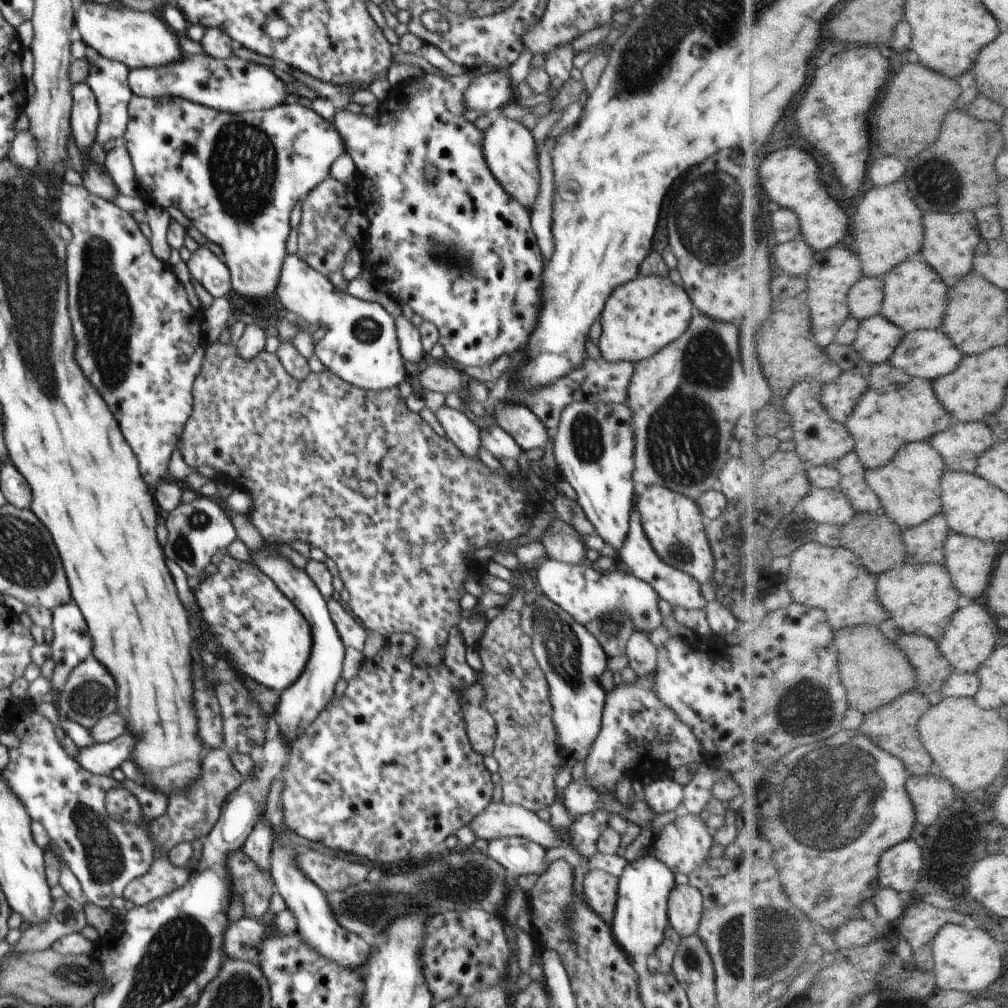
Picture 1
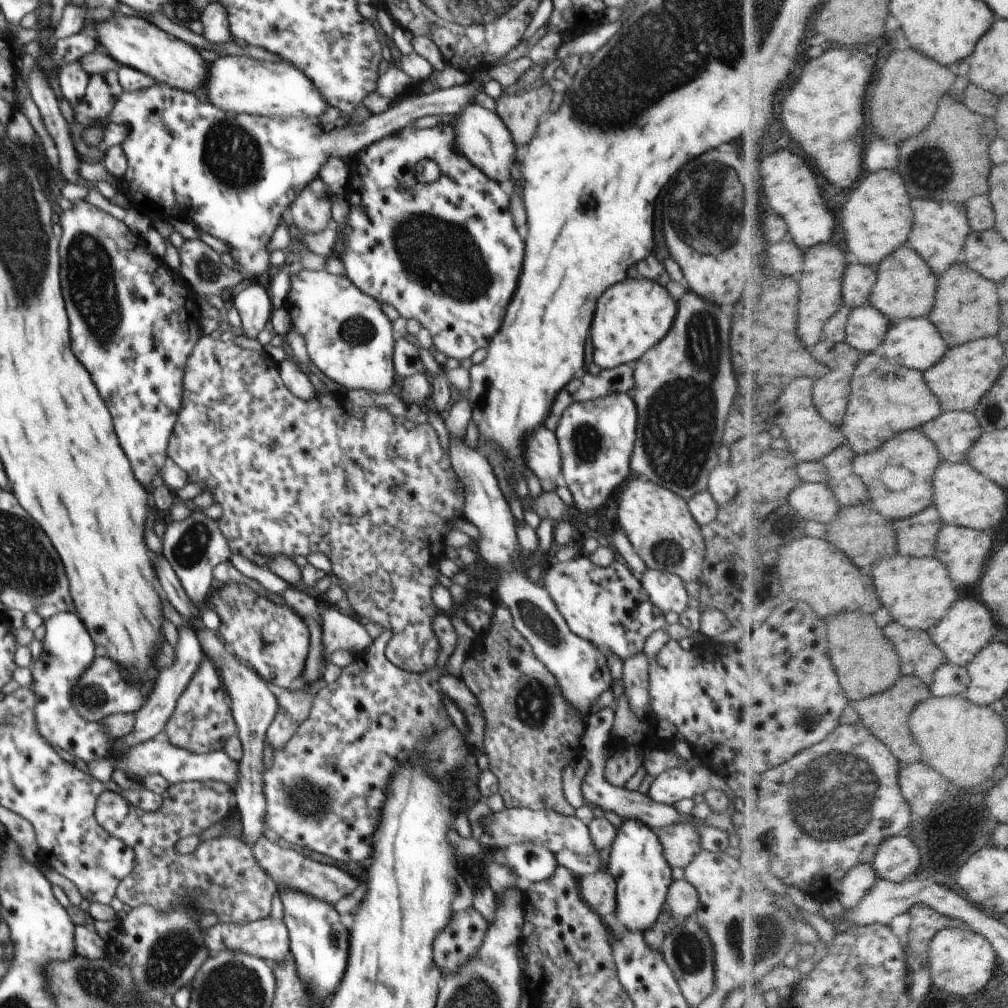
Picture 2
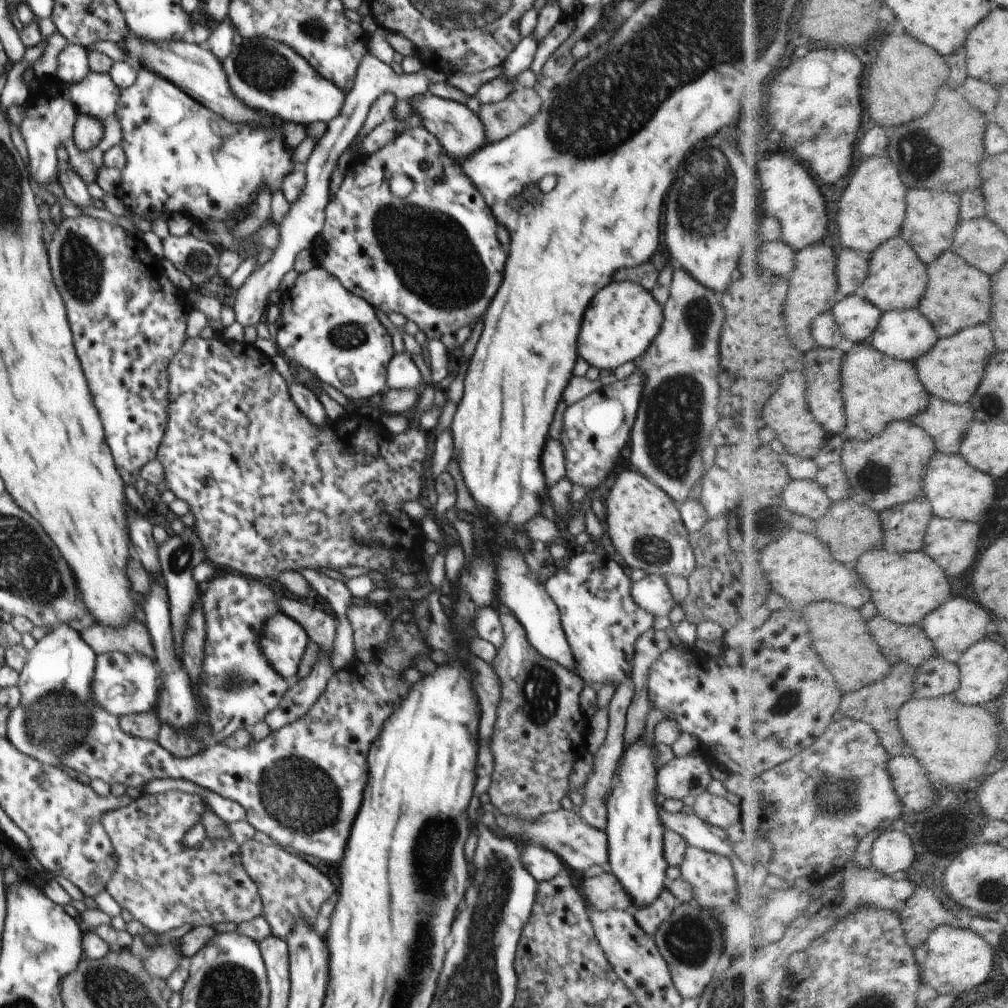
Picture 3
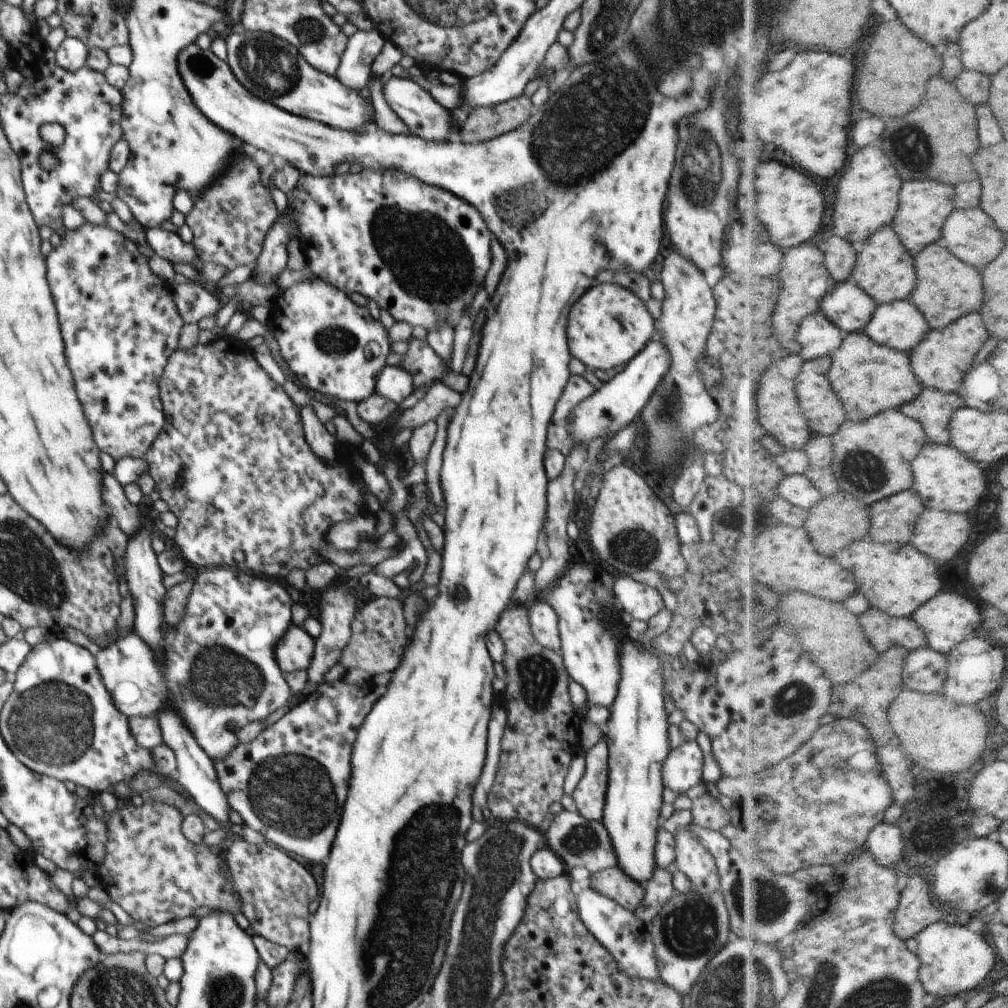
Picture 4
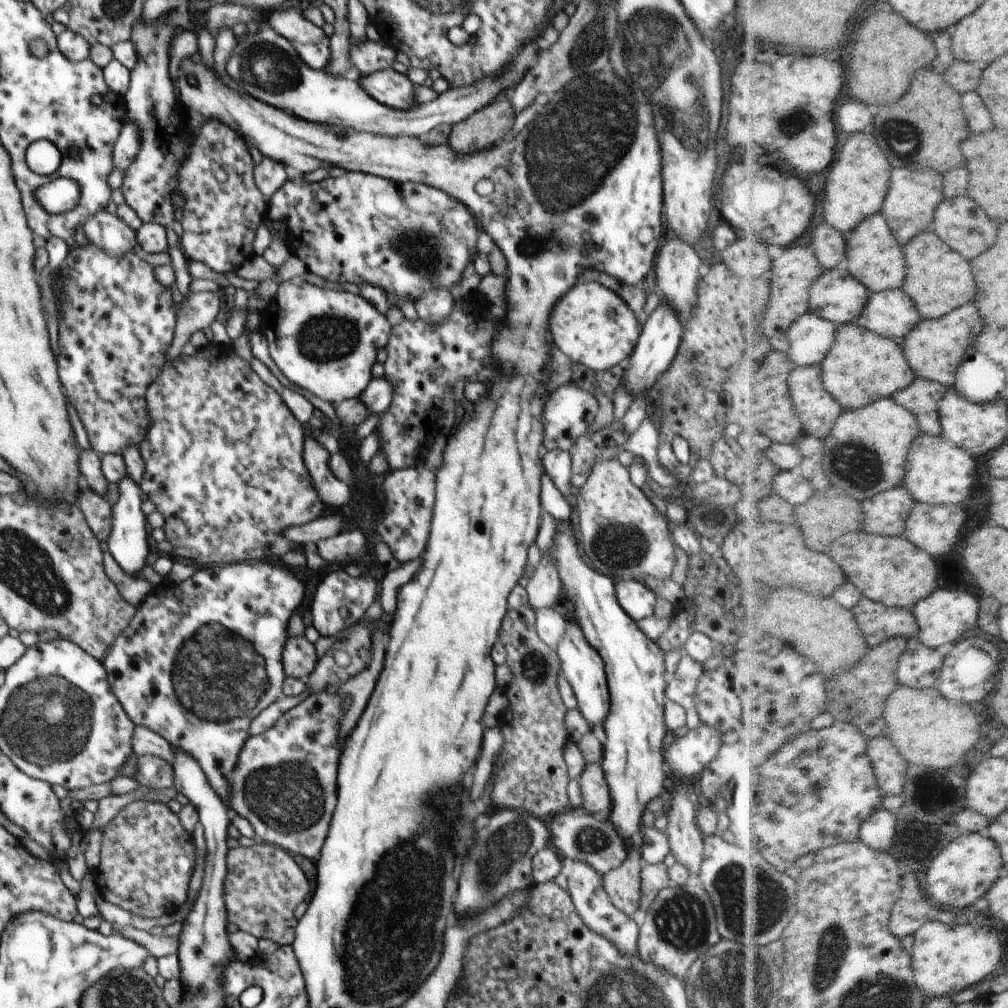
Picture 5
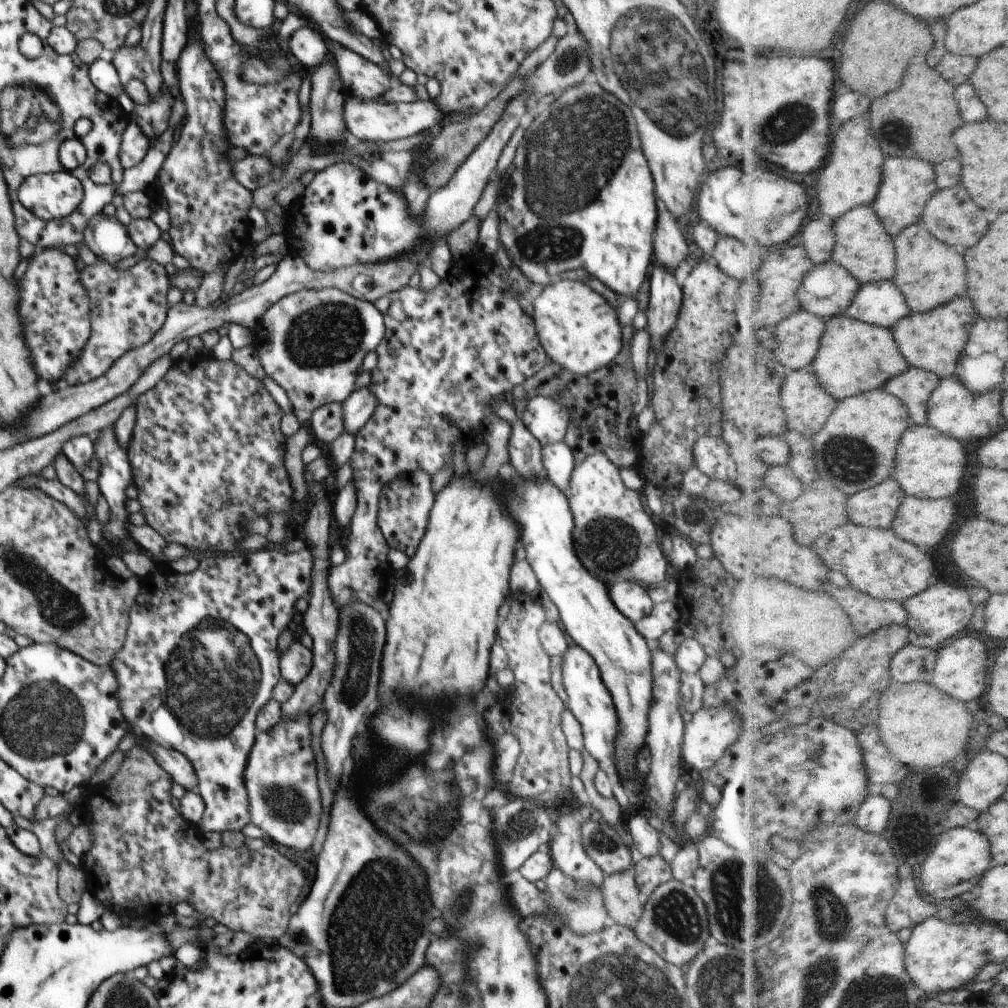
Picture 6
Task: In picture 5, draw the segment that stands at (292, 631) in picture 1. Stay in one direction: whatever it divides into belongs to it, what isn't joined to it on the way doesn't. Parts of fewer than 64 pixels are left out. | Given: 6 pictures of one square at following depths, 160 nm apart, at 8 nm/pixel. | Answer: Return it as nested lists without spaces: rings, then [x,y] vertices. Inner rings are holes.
[[[305,635],[288,638],[283,648],[282,664],[286,677],[307,681],[317,665],[314,643]]]

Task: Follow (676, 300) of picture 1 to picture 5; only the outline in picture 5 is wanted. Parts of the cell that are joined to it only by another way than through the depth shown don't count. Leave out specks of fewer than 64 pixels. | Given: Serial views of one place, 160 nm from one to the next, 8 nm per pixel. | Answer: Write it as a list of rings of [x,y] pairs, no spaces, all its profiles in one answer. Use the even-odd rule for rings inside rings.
[[[578,284],[556,304],[556,310],[552,312],[552,344],[556,344],[558,350],[572,362],[599,372],[609,371],[616,364],[624,364],[635,349],[641,335],[637,317],[619,294],[603,284]]]

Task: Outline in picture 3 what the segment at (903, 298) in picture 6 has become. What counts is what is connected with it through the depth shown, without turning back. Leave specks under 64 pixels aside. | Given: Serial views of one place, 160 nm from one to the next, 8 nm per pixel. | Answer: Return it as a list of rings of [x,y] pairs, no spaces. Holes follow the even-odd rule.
[[[919,308],[902,309],[886,312],[876,334],[872,336],[873,346],[893,358],[900,358],[907,362],[917,362],[926,356],[934,346],[940,342],[941,337],[934,323],[923,314]]]

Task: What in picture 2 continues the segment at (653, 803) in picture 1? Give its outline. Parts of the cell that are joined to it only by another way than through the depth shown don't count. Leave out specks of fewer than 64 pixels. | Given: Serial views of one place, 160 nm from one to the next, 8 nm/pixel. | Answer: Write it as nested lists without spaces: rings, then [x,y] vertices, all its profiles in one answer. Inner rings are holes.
[[[701,763],[696,770],[688,770],[686,766],[665,770],[651,784],[648,795],[652,800],[670,805],[683,799],[692,799],[708,790],[727,790],[725,776],[714,772]]]

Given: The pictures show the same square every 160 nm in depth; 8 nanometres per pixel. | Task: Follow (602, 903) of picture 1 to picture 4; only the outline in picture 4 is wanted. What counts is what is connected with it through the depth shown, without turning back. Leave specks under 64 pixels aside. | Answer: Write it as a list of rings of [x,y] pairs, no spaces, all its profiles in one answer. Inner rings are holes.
[[[617,866],[591,873],[589,885],[598,894],[611,898],[633,913],[645,895],[644,885],[624,874]]]

